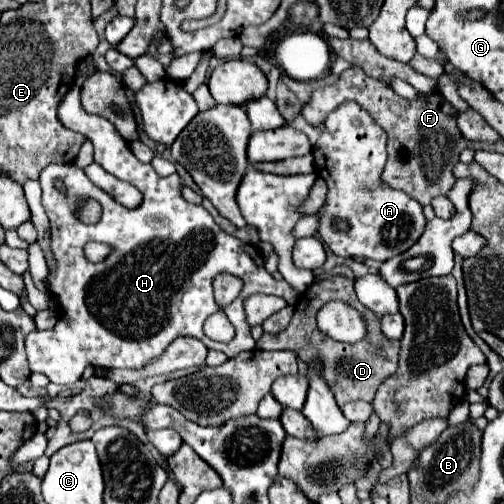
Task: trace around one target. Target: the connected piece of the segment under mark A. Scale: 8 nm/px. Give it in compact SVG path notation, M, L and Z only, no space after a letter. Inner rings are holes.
M346 102L330 112L320 138L312 148L312 156L316 174L328 182L326 204L316 212L320 220L318 234L336 256L384 262L418 242L426 226L422 206L414 198L406 196L406 192L392 190L380 182L388 156L386 132L360 104ZM334 218L348 220L350 230L334 232Z

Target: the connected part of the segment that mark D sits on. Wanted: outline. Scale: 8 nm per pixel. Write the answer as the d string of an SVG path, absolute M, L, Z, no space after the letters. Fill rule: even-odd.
M334 276L334 278L326 278L326 280L316 280L302 296L304 298L300 298L298 304L294 306L294 316L292 316L290 326L278 334L264 332L262 338L256 342L256 348L258 350L294 350L294 352L298 352L298 356L304 362L310 362L310 358L320 356L324 362L324 378L340 406L350 400L372 402L378 386L396 370L400 342L384 338L374 314L368 314L366 308L358 302L358 298L354 294L354 282L350 278ZM330 300L342 300L342 302L354 306L362 314L362 318L366 320L366 338L364 340L348 344L348 342L330 340L330 336L320 332L320 328L316 326L316 312Z

